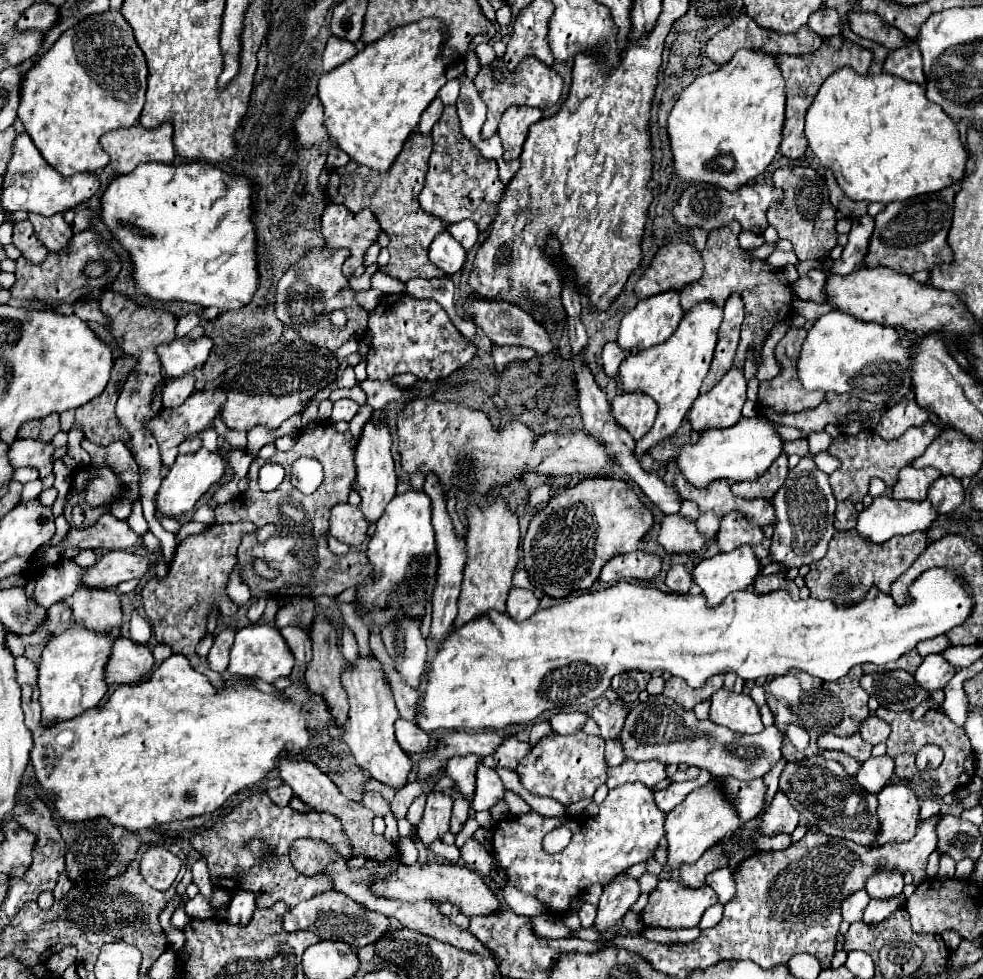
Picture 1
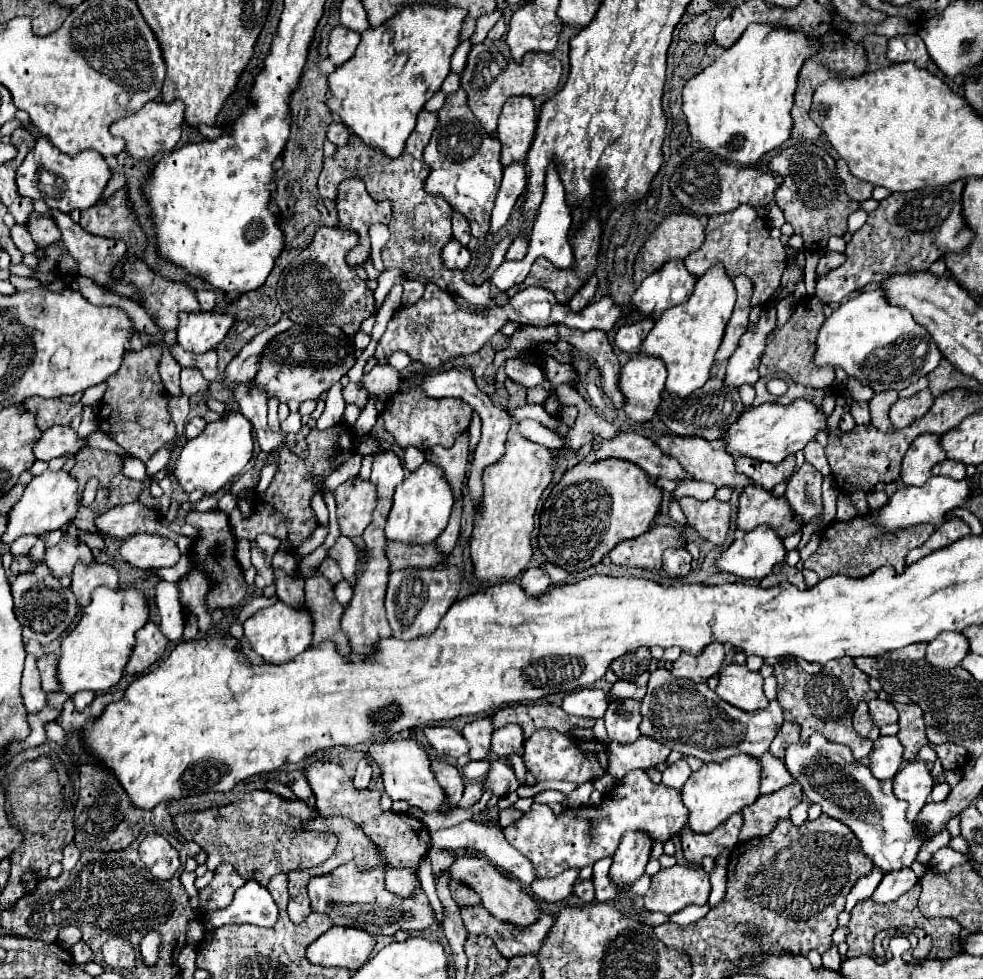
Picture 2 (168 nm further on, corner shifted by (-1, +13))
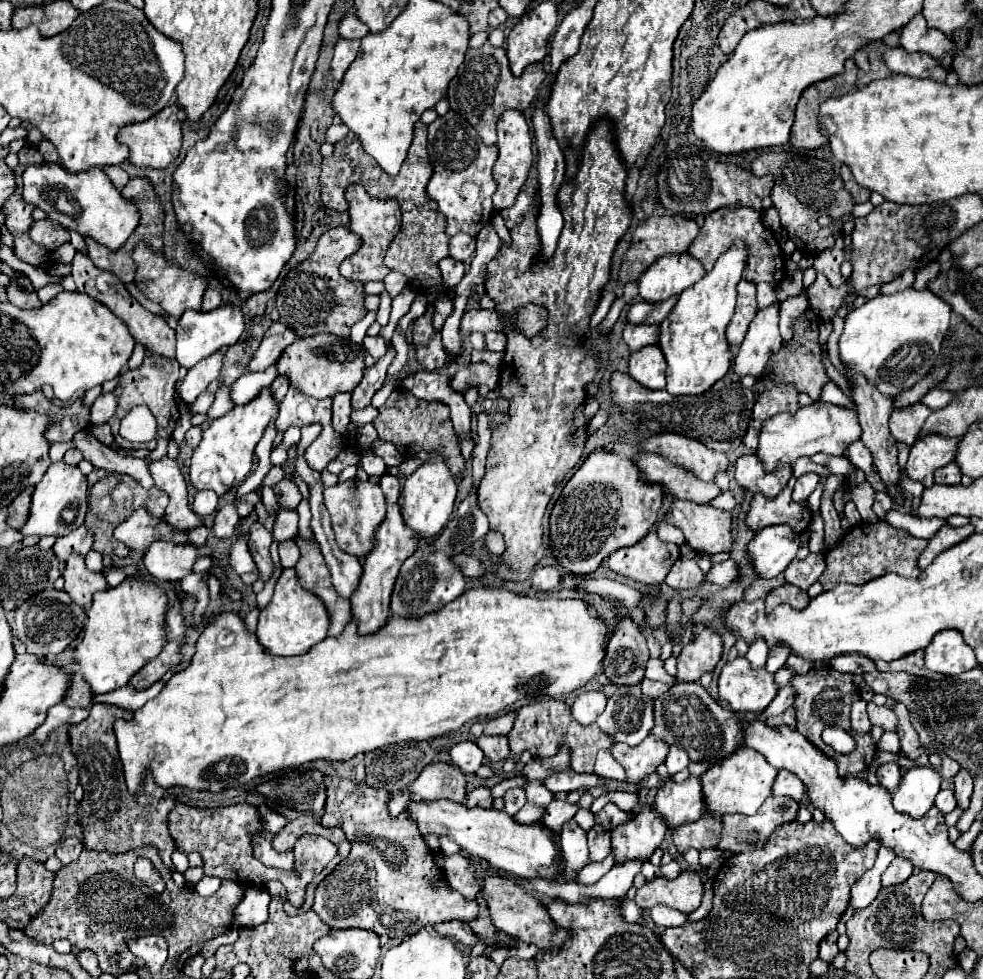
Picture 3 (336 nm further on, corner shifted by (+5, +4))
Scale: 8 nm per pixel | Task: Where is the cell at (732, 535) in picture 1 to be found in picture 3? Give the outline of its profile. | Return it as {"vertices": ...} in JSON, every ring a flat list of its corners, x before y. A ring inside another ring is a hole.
{"vertices":[[786,487,776,495,776,499,768,499,756,493,746,523,754,531,760,531,770,525,790,525,796,533,800,533,810,525,810,519,810,509,806,509,802,503,794,503,792,489]]}

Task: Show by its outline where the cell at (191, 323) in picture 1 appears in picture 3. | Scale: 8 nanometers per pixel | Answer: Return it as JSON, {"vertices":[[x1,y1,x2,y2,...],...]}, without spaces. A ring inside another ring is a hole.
{"vertices":[[208,289,204,293,204,305,202,305,202,311,212,311,216,307,222,305,222,295,218,289]]}

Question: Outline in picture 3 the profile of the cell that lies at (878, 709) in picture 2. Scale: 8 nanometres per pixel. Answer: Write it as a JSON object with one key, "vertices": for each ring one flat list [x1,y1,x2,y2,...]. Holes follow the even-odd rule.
{"vertices":[[868,703,868,717,870,717,872,725,880,725,884,731,894,731,896,723,898,723,894,711,890,707,886,707,886,705,878,707,874,703]]}

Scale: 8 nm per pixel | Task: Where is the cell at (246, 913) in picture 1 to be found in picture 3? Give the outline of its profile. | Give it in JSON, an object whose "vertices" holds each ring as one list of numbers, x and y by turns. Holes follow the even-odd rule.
{"vertices":[[250,887,244,893,242,903,236,907,234,913,234,927,256,927,268,919,268,903,270,893,262,887]]}

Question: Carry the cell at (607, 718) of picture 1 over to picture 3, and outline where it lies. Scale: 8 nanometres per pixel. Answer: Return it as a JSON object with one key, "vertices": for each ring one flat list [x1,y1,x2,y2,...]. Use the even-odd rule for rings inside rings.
{"vertices":[[644,679,644,681,640,683,640,687,642,687,644,695,648,695,648,697,658,697,658,695,666,693,672,685,662,683,662,681,650,681,650,679]]}

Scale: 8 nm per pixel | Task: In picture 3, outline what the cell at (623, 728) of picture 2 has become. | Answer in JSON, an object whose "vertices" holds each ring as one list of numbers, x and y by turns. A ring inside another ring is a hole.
{"vertices":[[640,685,618,687,596,723,614,741,638,745,654,727,654,699,646,697]]}

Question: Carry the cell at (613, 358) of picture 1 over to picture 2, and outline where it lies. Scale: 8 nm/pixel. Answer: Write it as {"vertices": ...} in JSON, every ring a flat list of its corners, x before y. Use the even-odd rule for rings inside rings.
{"vertices":[[642,320,642,322,634,322,630,326,620,326,614,334,614,344,620,352,626,354,634,354,638,350,638,346,642,344,642,340,646,338,646,334,652,330,654,320]]}

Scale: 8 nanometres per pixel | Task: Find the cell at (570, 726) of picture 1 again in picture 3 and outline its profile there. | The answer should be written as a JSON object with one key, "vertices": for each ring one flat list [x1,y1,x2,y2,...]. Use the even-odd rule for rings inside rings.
{"vertices":[[586,691,586,693,580,693,578,699,574,701,572,717,578,723,588,725,596,721,596,717,604,711,604,707,606,707,606,695,602,691]]}

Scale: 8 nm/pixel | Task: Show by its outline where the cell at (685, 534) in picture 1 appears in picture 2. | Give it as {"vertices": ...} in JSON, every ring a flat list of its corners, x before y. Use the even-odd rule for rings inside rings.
{"vertices":[[680,498,682,512,688,520,688,526,694,528,700,538,720,546,726,538,730,526,730,506,728,502,718,500,694,500,694,498]]}

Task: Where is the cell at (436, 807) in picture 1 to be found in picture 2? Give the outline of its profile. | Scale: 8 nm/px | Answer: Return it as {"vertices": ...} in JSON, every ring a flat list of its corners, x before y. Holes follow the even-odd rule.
{"vertices":[[432,762,432,772,434,772,438,784,442,786,444,794,448,794,448,802,444,802,444,806,448,810,454,808,464,792,464,778,462,778,460,770,448,762]]}

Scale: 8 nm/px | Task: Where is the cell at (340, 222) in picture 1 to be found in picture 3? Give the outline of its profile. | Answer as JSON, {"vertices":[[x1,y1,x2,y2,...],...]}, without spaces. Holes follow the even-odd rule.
{"vertices":[[350,185,346,189,346,201,350,205,350,211,348,211,350,213,350,231,360,235,364,245,342,263,340,273,346,279,362,281,362,283,382,281,390,273,390,269,384,265,384,255,388,251,388,245,394,241,394,237,400,231,400,217,402,217,400,205,396,199,380,201,380,199,370,197,362,185]]}

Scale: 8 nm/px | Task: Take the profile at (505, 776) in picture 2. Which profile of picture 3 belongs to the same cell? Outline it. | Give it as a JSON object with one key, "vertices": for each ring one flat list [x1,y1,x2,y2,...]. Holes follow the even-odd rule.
{"vertices":[[510,789,504,795,504,801,506,801,506,807,504,807,506,813,508,815,516,815,526,803,526,793,524,793,524,789]]}

